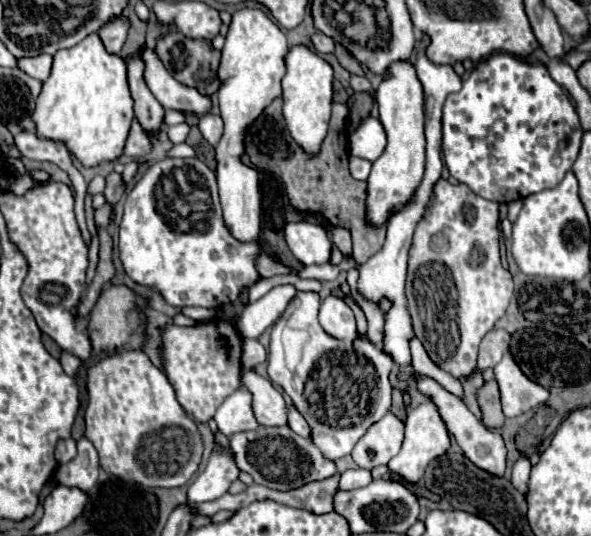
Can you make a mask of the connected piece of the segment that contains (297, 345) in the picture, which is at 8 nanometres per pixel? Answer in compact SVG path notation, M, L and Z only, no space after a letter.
M299 291L271 331L267 361L269 361L271 381L279 383L285 389L285 393L293 399L293 405L311 425L313 443L321 449L325 457L331 457L331 461L335 461L343 455L349 455L355 443L365 435L365 431L391 409L389 373L393 365L391 357L387 357L377 345L369 341L363 339L339 341L327 335L317 321L317 311L319 311L319 295Z

